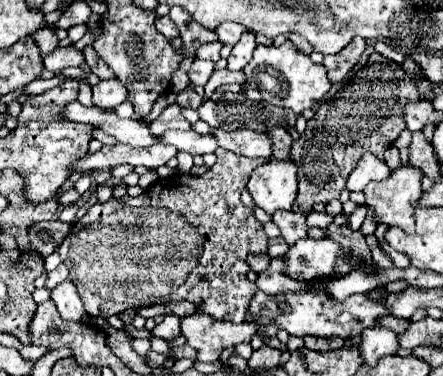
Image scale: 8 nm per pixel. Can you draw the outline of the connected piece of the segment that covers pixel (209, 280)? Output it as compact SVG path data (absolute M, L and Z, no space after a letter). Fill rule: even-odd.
M221 147L217 148L215 155L217 161L213 168L207 174L197 176L197 186L203 190L195 190L195 176L175 174L157 180L137 198L123 196L119 200L111 198L107 202L97 202L83 218L73 224L69 236L63 240L57 252L63 256L65 266L69 268L69 280L77 286L89 316L109 318L129 308L137 310L153 304L167 304L171 300L189 300L201 312L217 320L245 320L249 302L257 292L257 286L247 280L247 256L253 252L265 252L267 236L253 210L241 202L241 192L245 190L251 172L265 164L265 160L245 158ZM151 240L161 242L165 246L163 252L151 252ZM167 240L171 244L171 264L167 264ZM177 240L201 240L201 248L181 248L185 254L179 254L179 248L175 246Z

